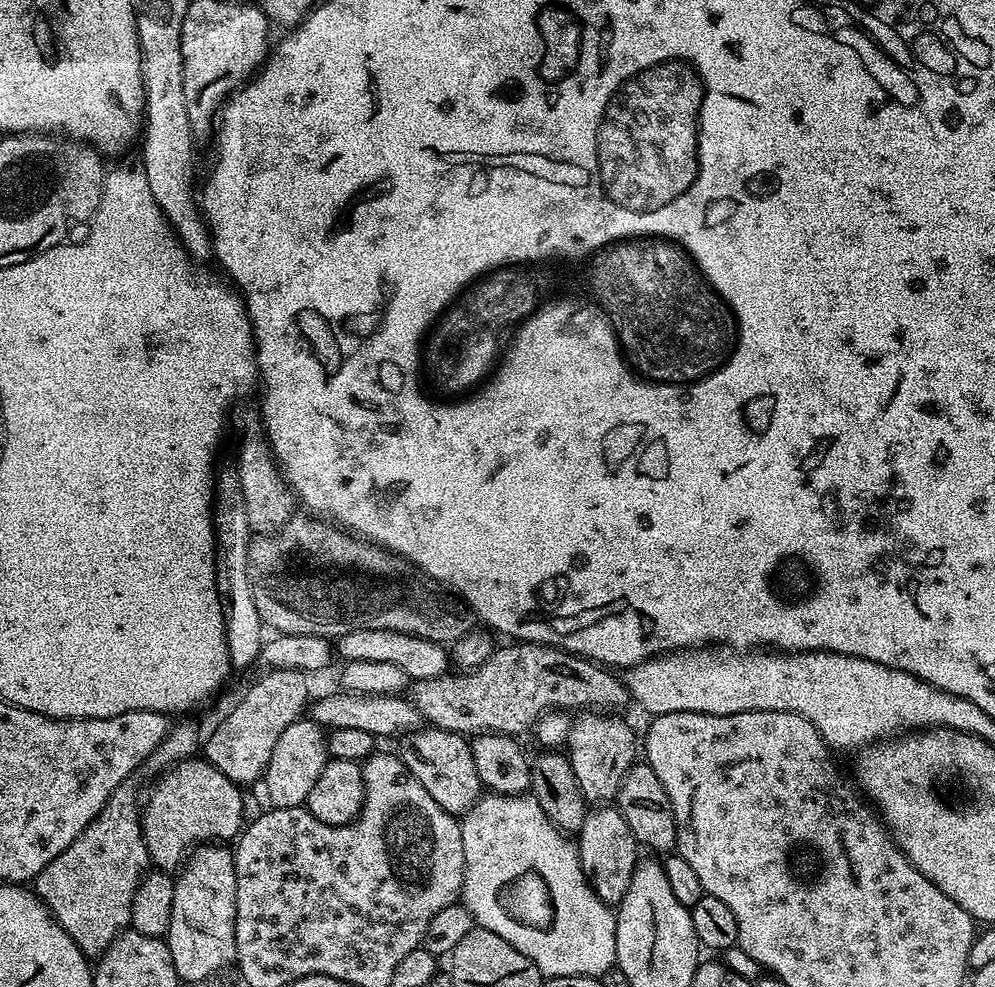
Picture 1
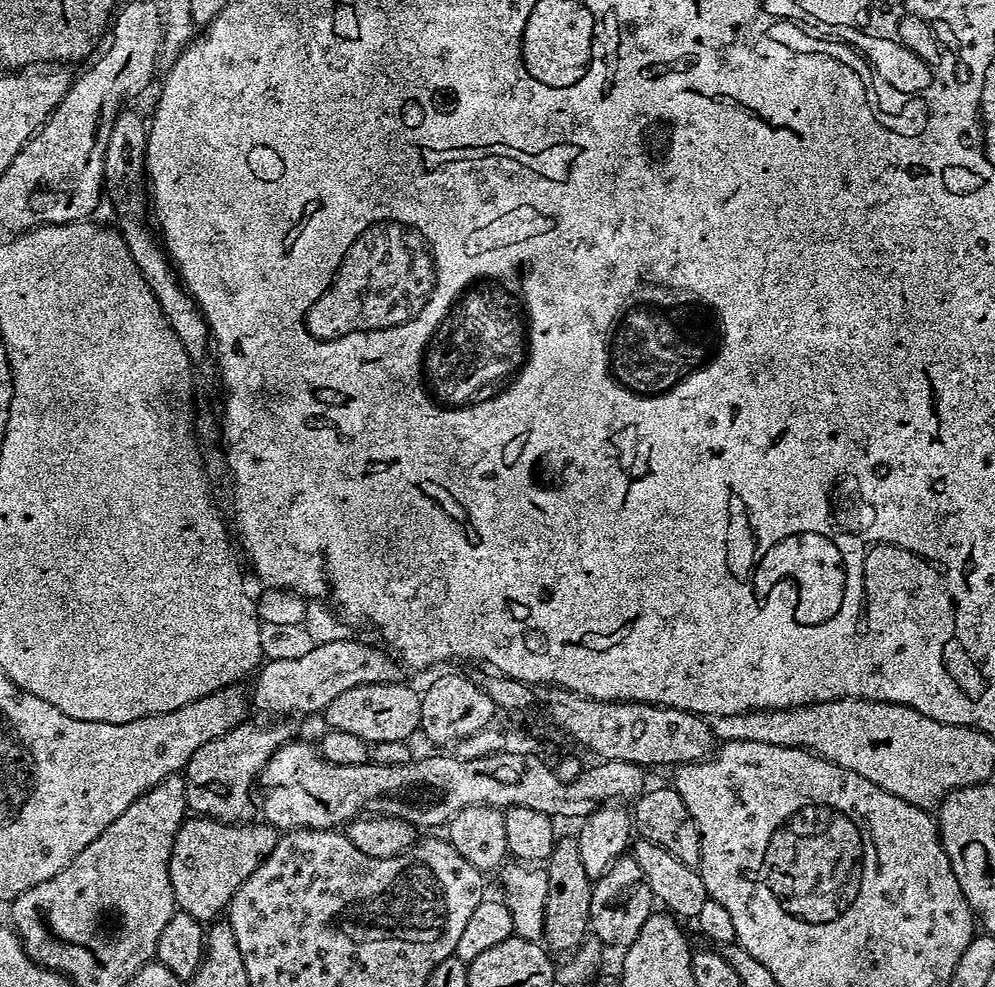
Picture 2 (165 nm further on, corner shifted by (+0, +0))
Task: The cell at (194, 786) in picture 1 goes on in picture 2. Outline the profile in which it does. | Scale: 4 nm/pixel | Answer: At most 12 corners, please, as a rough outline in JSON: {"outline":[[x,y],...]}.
{"outline":[[193,815],[168,859],[179,911],[212,922],[278,839]]}

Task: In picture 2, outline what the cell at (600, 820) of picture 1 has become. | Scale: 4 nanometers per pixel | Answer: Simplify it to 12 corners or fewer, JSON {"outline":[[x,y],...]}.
{"outline":[[625,854],[594,881],[590,932],[617,950],[654,911],[642,866]]}

